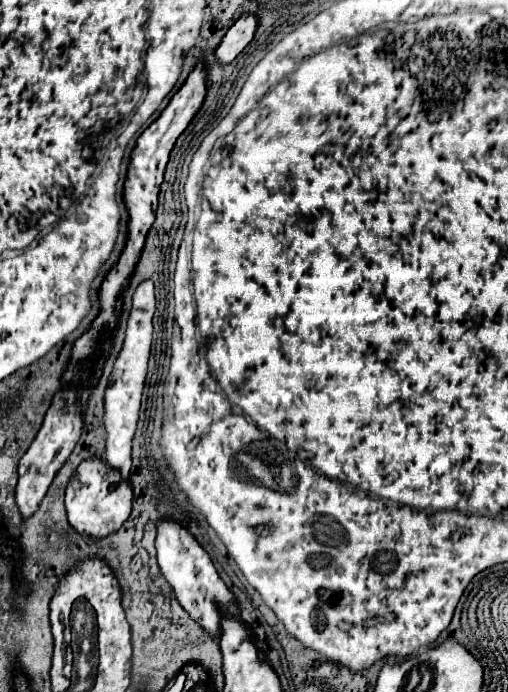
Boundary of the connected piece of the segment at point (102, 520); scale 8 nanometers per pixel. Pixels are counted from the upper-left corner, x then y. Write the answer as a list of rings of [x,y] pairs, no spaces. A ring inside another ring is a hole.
[[[90,456],[82,460],[66,486],[66,512],[68,522],[82,534],[92,538],[104,538],[116,532],[132,510],[132,484],[122,478],[120,472],[110,468],[102,456]],[[110,486],[114,486],[110,490]]]

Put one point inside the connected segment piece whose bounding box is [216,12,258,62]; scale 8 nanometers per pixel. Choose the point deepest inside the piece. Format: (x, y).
(240, 35)

